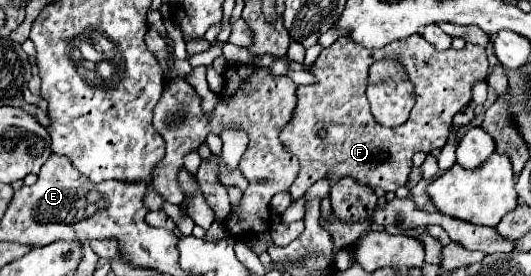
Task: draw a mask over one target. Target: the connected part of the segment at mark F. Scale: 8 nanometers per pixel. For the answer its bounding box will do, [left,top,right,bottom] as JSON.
[281,35,489,198]

